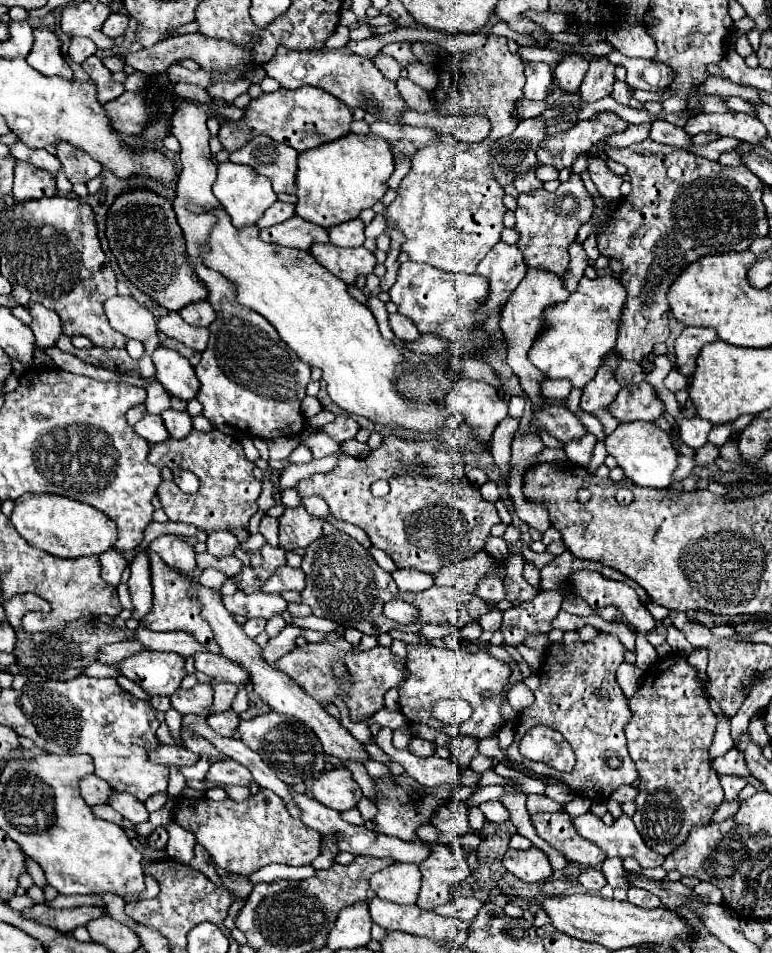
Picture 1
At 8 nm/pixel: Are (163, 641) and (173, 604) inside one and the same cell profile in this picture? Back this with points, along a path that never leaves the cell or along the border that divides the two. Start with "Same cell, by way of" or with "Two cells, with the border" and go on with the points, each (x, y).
Two cells, with the border (141, 624), (155, 632), (189, 632), (189, 635), (199, 641), (201, 645), (204, 645), (208, 651)

